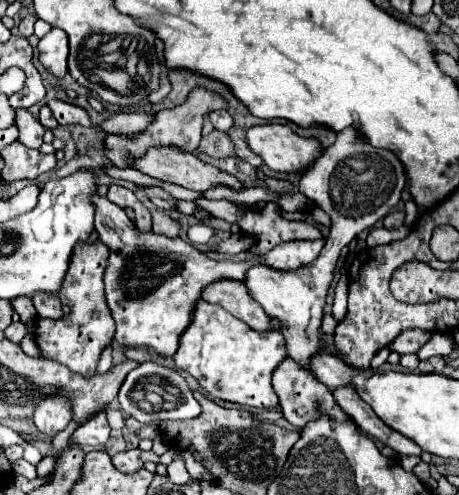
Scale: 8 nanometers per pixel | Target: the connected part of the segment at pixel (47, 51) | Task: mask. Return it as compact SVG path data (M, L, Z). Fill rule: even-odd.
M51 29L39 41L39 61L57 79L65 77L67 73L67 55L69 55L69 43L67 35L61 29Z

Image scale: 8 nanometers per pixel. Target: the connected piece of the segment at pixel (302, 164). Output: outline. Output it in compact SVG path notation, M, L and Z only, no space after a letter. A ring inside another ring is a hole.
M287 125L249 127L245 141L247 147L257 153L269 169L279 173L301 171L321 155L315 139L303 139Z

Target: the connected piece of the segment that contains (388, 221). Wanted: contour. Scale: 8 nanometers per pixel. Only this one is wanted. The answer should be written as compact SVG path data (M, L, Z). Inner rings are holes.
M391 211L385 219L383 219L383 227L387 229L397 229L403 225L403 219L405 219L405 213L403 211Z

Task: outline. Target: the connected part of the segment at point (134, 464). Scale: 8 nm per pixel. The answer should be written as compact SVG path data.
M129 449L123 453L117 453L111 457L113 465L121 471L121 473L135 473L143 467L145 461L155 461L157 463L157 455L153 451L141 451L141 449Z

